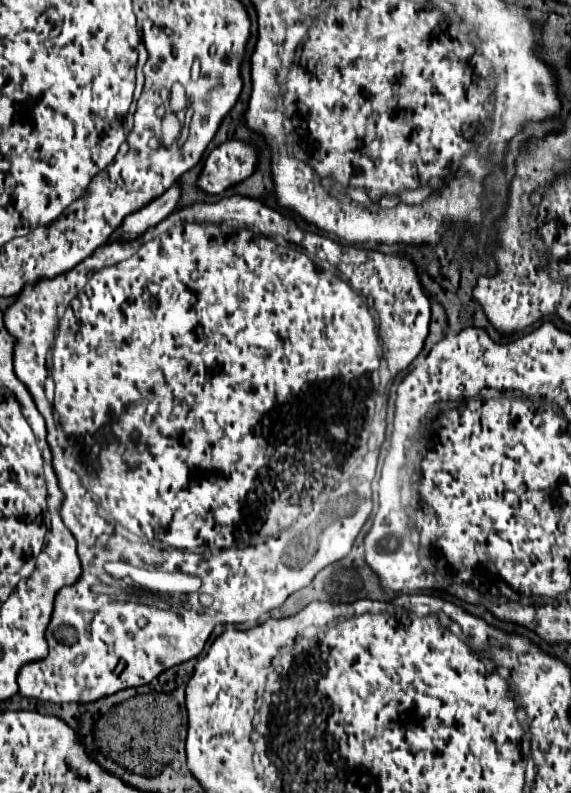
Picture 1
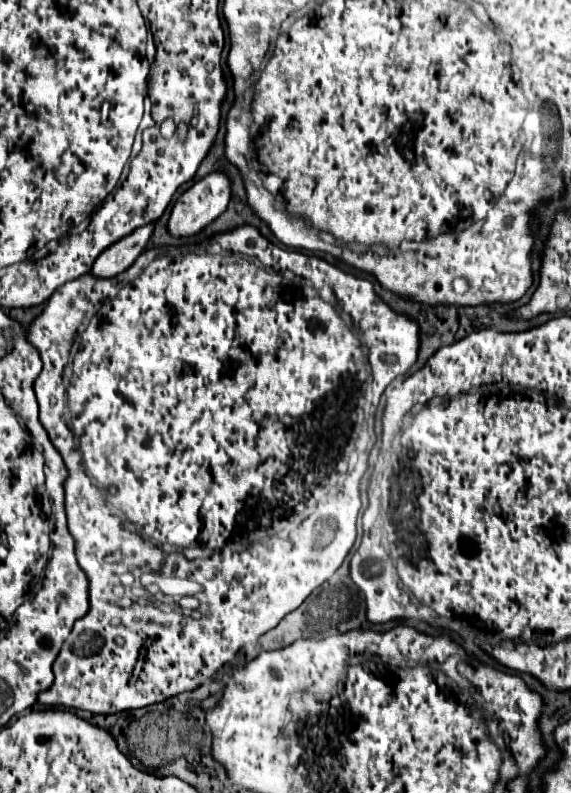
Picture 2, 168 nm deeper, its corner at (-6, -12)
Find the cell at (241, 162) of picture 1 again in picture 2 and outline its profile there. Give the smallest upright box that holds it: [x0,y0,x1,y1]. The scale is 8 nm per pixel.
[168,172,230,238]

